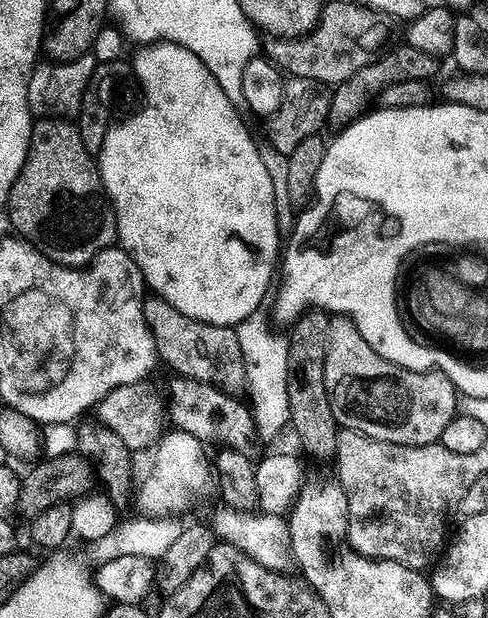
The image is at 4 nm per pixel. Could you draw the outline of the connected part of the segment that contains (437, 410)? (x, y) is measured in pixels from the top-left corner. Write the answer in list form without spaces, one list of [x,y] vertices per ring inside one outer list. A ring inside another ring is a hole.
[[[341,314],[327,325],[325,389],[340,428],[360,431],[377,441],[414,447],[439,442],[461,400],[453,381],[439,371],[410,371],[385,361],[365,341],[355,322]]]

